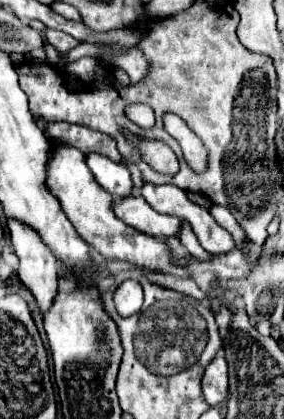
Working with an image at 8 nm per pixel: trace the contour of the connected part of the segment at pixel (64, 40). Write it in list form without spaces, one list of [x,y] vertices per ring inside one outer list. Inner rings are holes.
[[[45,27],[45,39],[59,51],[59,53],[67,53],[69,49],[77,47],[79,41],[75,37],[71,37],[69,33],[65,31],[57,31],[57,29],[51,29],[51,27]]]

